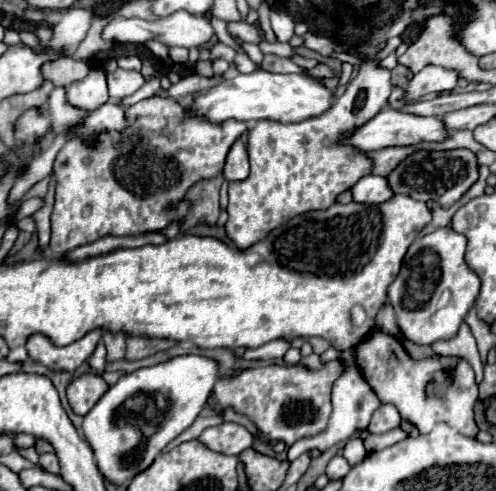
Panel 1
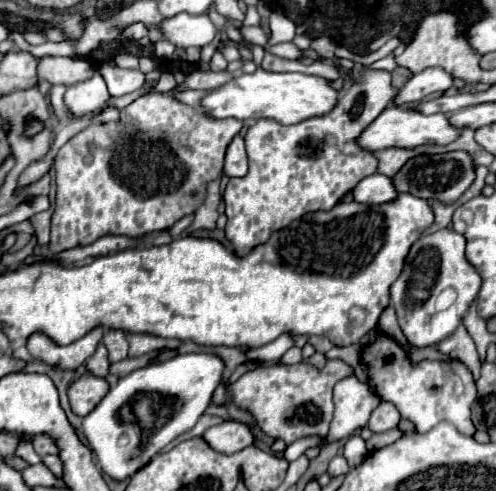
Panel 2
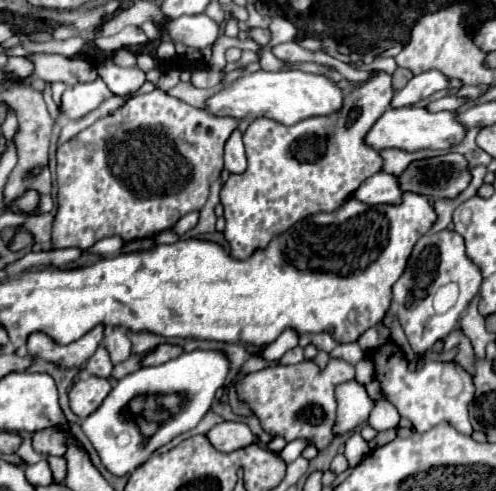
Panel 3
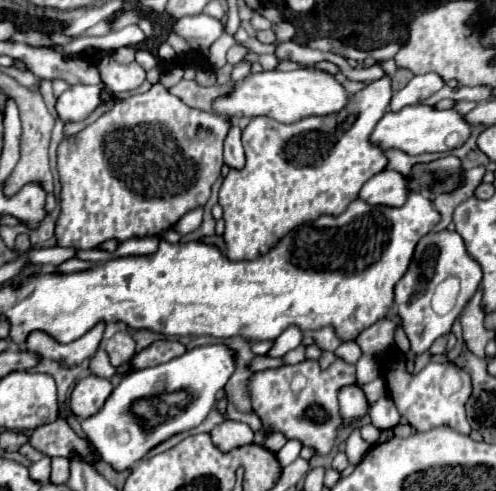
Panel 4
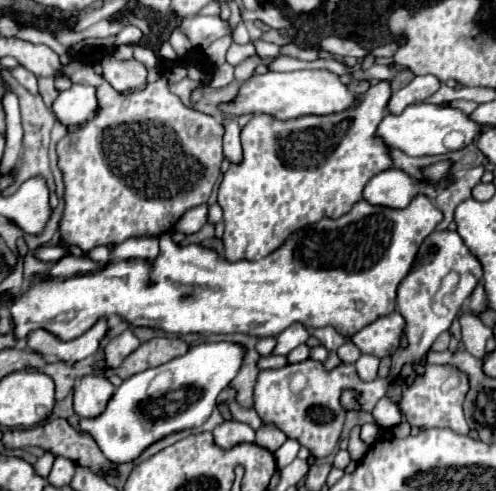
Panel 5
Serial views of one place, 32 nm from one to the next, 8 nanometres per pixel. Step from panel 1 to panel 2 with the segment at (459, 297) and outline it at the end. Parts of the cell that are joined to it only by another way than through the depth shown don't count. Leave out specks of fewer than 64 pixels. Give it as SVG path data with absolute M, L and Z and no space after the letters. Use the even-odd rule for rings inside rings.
M442 228L434 234L422 236L416 240L406 256L402 274L390 288L390 302L396 310L398 324L408 338L412 346L424 348L424 346L434 346L436 342L452 336L452 332L460 326L460 320L464 318L466 310L474 302L480 290L480 276L478 272L470 266L470 262L464 256L464 246L466 238L452 228ZM452 286L456 290L456 302L442 310L434 310L434 302L440 294L440 290Z

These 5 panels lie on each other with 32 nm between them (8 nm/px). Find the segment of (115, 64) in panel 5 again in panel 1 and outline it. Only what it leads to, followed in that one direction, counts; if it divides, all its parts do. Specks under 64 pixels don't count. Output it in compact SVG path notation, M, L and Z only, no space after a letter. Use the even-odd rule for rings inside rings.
M124 68L106 72L106 78L108 78L108 90L112 100L122 100L126 96L132 96L144 84L144 76L140 72L124 70Z

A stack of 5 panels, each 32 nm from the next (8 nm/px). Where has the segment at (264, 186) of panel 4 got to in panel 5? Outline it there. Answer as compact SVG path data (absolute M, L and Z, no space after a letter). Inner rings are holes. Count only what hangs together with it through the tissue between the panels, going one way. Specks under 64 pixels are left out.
M382 80L360 94L360 104L356 104L356 108L348 108L338 114L302 116L288 122L276 120L268 114L252 116L240 134L244 160L242 164L232 164L228 168L218 190L218 204L224 210L226 224L222 236L226 260L260 260L276 250L292 232L314 224L324 216L340 218L352 208L352 204L362 200L366 182L378 172L388 170L392 164L388 148L384 148L384 144L380 144L380 138L374 136L376 126L384 118L390 94L390 82Z

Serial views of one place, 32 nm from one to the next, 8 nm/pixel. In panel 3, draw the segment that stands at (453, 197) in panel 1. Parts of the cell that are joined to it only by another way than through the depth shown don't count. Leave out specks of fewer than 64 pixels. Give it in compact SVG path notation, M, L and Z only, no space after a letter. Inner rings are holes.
M448 152L428 160L414 160L398 176L402 192L414 192L434 198L456 198L472 180L468 160L462 154Z

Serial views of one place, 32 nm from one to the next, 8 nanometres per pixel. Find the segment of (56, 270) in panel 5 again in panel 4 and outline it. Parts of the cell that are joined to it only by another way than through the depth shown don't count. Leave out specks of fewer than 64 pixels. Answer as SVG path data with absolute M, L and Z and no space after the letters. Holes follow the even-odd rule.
M72 258L72 260L68 260L68 262L64 262L62 266L58 266L56 270L58 272L80 272L80 270L86 270L86 268L92 268L94 264L92 262L84 262L84 260L78 260L78 258Z

